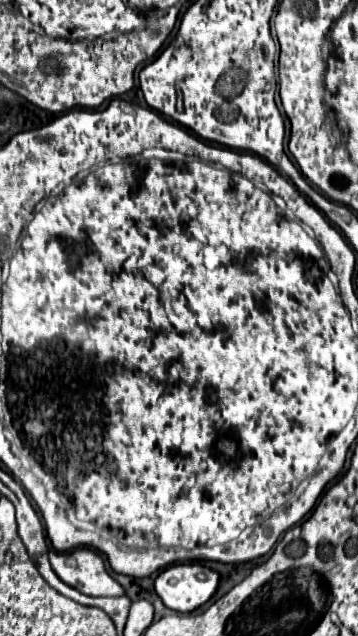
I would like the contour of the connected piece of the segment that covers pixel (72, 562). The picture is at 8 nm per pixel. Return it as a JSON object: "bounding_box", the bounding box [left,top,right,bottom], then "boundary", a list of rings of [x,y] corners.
{"bounding_box":[50,548,122,596],"boundary":[[[76,548],[70,552],[50,550],[52,570],[70,586],[90,596],[122,596],[122,586],[106,572],[102,556],[94,548]]]}

